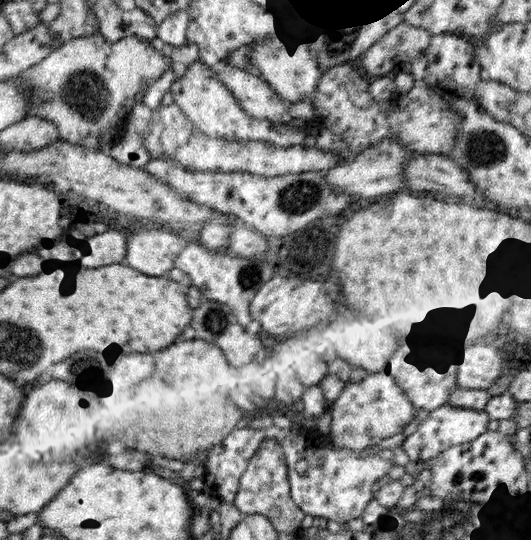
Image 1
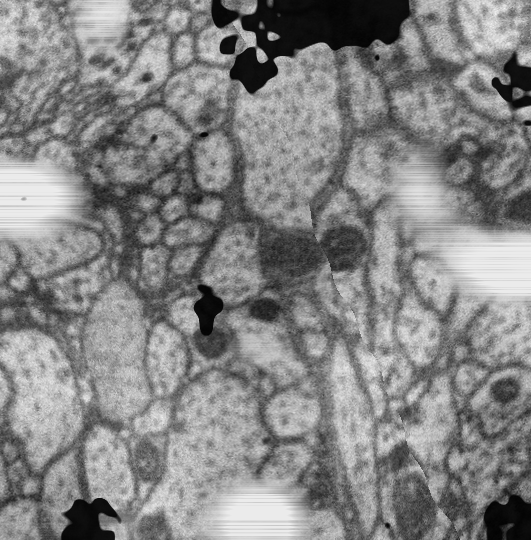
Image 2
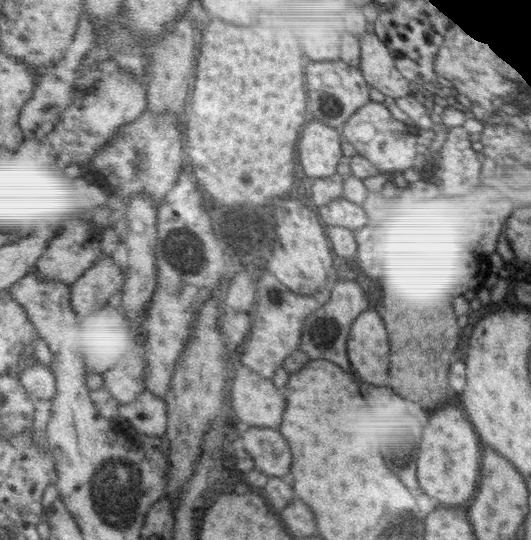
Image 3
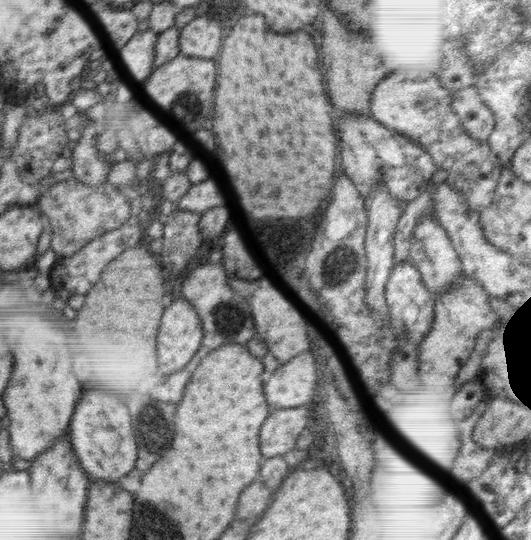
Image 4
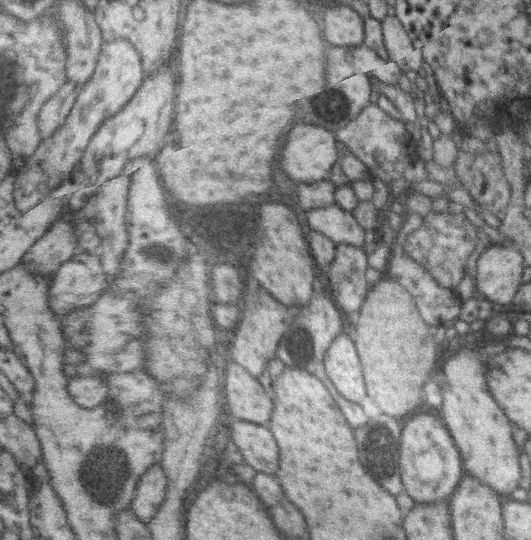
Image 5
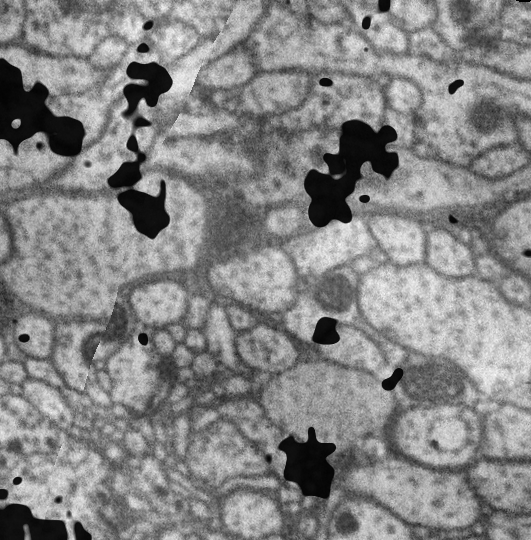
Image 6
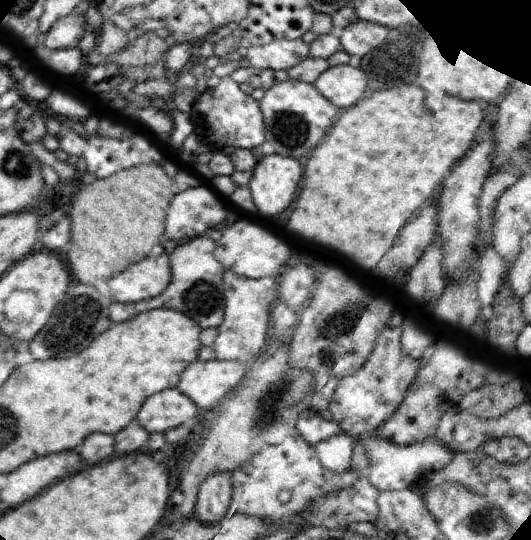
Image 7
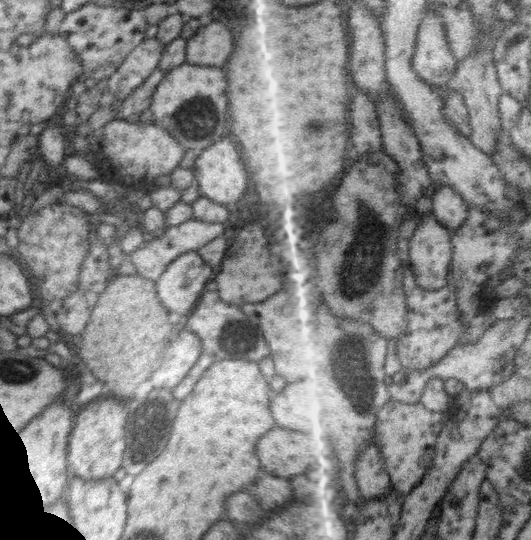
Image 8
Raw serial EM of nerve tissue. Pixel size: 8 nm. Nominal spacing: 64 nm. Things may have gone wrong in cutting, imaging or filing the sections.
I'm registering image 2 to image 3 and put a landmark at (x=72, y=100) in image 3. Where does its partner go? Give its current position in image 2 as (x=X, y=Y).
(x=462, y=80)

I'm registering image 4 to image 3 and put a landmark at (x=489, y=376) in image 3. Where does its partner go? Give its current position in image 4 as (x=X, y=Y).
(x=48, y=366)

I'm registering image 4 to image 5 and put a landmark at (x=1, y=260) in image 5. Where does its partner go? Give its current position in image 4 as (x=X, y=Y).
(x=477, y=256)

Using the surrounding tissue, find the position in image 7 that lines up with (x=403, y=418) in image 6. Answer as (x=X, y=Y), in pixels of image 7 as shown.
(x=60, y=278)

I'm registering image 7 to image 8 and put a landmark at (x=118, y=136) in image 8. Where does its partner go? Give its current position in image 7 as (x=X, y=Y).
(x=227, y=94)

